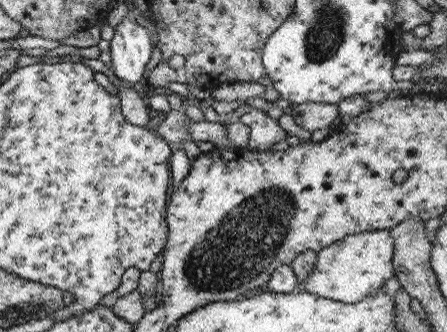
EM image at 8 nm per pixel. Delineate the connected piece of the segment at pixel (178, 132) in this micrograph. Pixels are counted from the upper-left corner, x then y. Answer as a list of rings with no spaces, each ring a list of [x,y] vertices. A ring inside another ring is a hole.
[[[171,92],[164,93],[164,96],[170,106],[169,112],[165,113],[165,119],[157,123],[157,126],[149,129],[157,130],[161,137],[172,145],[183,139],[190,139],[188,127],[192,121],[185,116],[181,108],[182,102]]]

